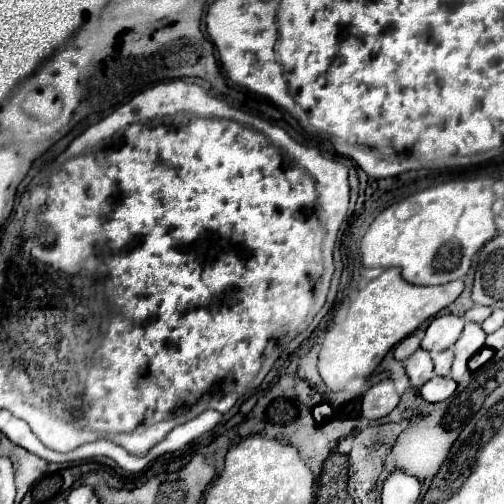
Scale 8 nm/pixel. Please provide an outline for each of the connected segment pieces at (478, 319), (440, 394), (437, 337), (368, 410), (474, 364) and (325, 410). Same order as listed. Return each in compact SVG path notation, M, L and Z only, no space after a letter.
M471 307L467 313L465 313L465 319L469 319L469 321L475 321L475 323L483 323L489 315L493 313L493 309L491 307Z
M433 377L421 387L421 397L429 403L439 403L451 397L455 389L457 389L457 383L451 377Z
M457 315L435 317L425 331L421 347L425 351L445 351L445 349L449 349L459 339L463 325L465 325L463 319L457 317Z
M383 379L377 385L373 385L363 395L363 417L365 419L381 419L389 415L399 403L399 395L395 393L393 379Z
M483 347L483 349L481 349L481 351L479 351L471 361L469 361L469 369L475 371L475 369L481 367L483 363L487 363L491 357L493 357L493 351L489 351L489 347Z
M321 403L317 407L313 407L313 417L317 423L327 423L333 417L333 409L327 403Z

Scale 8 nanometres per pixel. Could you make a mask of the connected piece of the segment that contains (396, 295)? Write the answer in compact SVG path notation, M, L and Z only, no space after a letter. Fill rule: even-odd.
M385 269L377 279L369 281L363 291L359 291L347 317L327 331L317 363L323 383L331 391L343 391L347 381L355 377L369 377L395 343L411 335L423 321L451 305L461 291L463 281L437 287L417 287L401 279L401 269Z

